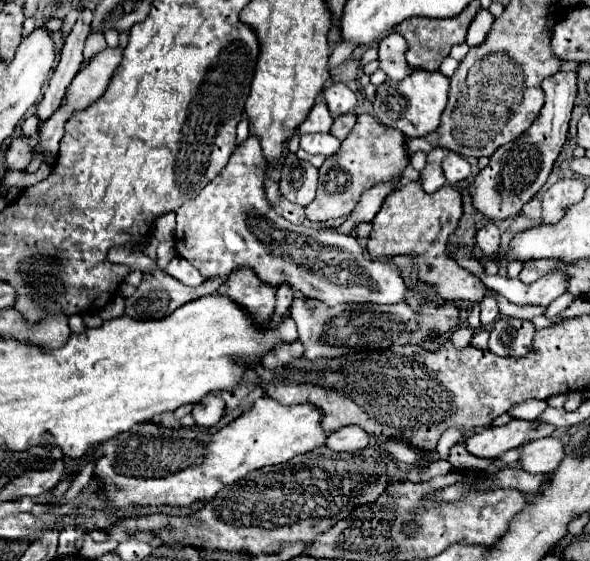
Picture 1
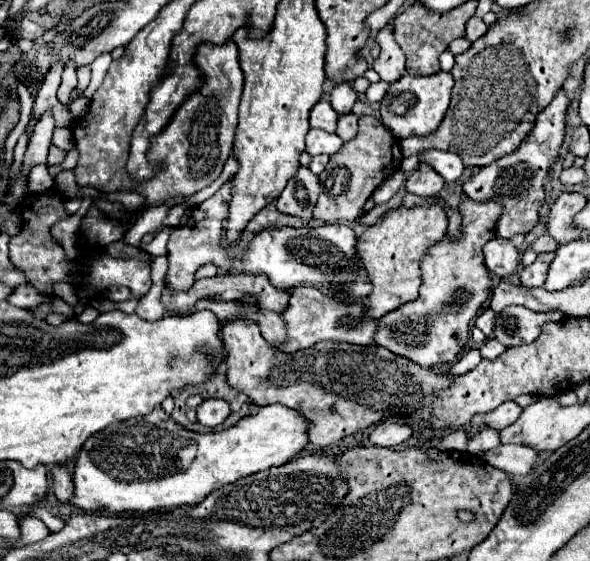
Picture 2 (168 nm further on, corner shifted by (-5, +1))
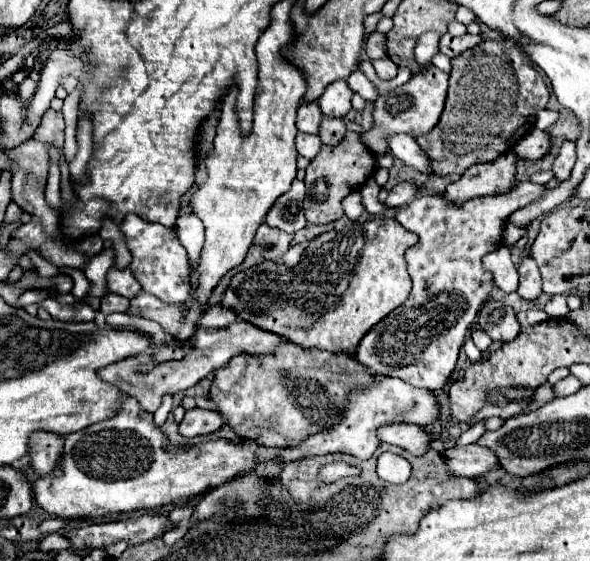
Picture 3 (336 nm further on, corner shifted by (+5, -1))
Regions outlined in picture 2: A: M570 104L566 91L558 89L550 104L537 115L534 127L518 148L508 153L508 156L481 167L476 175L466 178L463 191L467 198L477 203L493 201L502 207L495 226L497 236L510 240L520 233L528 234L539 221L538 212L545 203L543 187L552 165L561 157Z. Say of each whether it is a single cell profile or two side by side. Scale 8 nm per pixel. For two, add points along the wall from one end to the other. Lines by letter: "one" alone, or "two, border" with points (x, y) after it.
A: one

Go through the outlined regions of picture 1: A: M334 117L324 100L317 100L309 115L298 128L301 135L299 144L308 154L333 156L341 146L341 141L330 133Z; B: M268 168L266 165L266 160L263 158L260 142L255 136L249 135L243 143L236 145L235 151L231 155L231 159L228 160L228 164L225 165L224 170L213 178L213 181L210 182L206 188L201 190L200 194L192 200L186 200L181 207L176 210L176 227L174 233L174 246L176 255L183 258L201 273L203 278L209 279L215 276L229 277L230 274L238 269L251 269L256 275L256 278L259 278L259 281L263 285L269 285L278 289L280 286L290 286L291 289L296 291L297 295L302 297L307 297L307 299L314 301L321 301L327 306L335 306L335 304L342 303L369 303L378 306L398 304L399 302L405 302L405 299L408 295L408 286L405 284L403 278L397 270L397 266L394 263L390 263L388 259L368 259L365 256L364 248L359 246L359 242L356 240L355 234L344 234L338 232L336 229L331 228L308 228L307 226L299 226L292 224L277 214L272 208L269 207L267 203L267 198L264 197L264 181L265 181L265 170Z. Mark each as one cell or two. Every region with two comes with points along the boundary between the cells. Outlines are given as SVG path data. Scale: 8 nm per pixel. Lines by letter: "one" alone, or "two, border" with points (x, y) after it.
A: two, border (329, 133), (315, 132), (301, 135)
B: one

